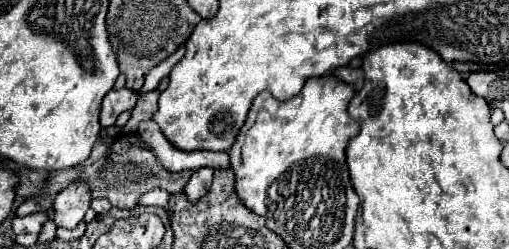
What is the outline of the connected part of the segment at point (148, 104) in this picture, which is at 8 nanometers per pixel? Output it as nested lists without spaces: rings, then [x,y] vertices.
[[[157,90],[139,96],[139,102],[135,104],[135,108],[133,108],[133,112],[131,112],[129,122],[123,126],[123,132],[129,132],[129,134],[137,132],[139,122],[149,120],[149,118],[153,116],[153,112],[157,110],[157,98],[159,98],[159,92],[157,92]]]

